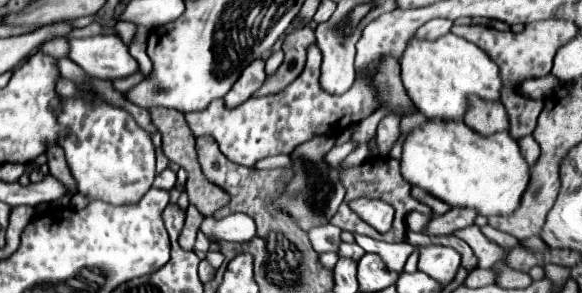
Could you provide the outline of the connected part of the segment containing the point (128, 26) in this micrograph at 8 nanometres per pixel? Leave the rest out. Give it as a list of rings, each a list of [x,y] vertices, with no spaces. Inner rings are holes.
[[[118,21],[118,23],[116,23],[116,31],[120,33],[122,41],[124,41],[126,45],[130,45],[130,43],[134,41],[134,31],[136,31],[136,25],[134,25],[134,23],[124,23],[124,21]]]

